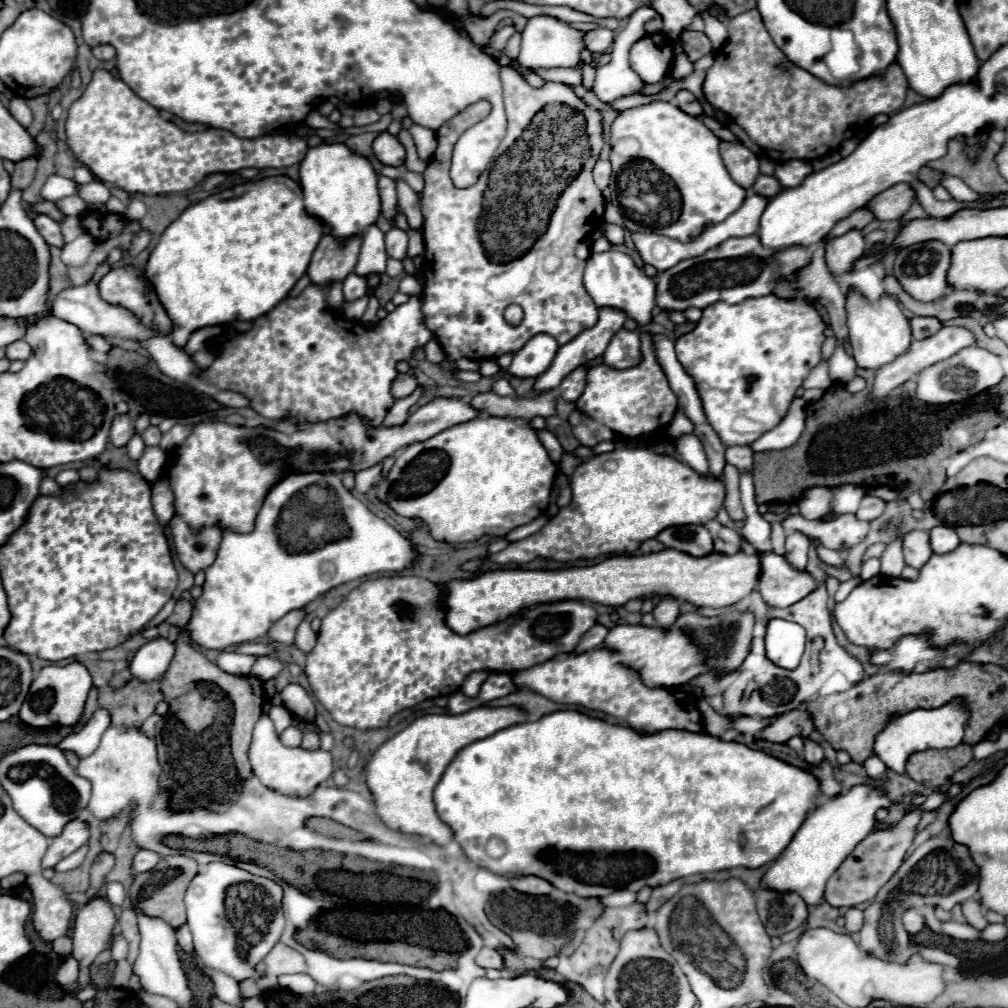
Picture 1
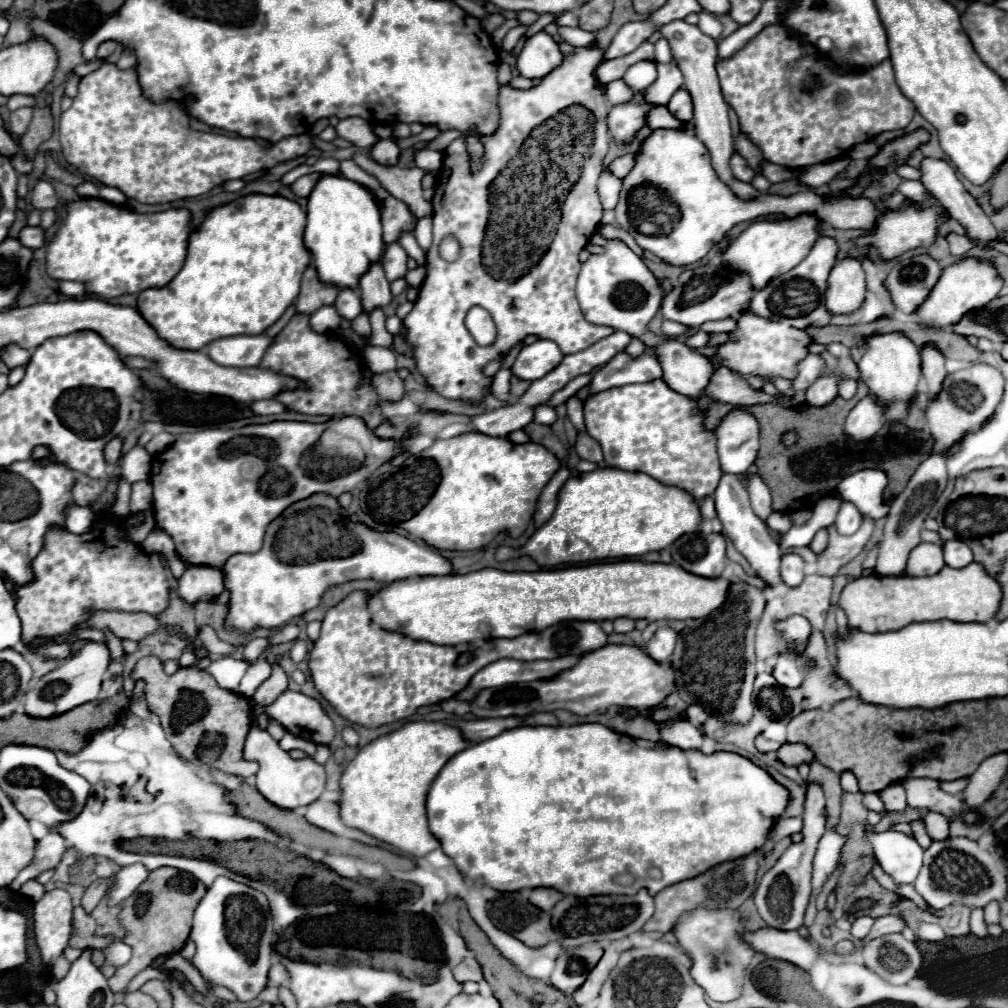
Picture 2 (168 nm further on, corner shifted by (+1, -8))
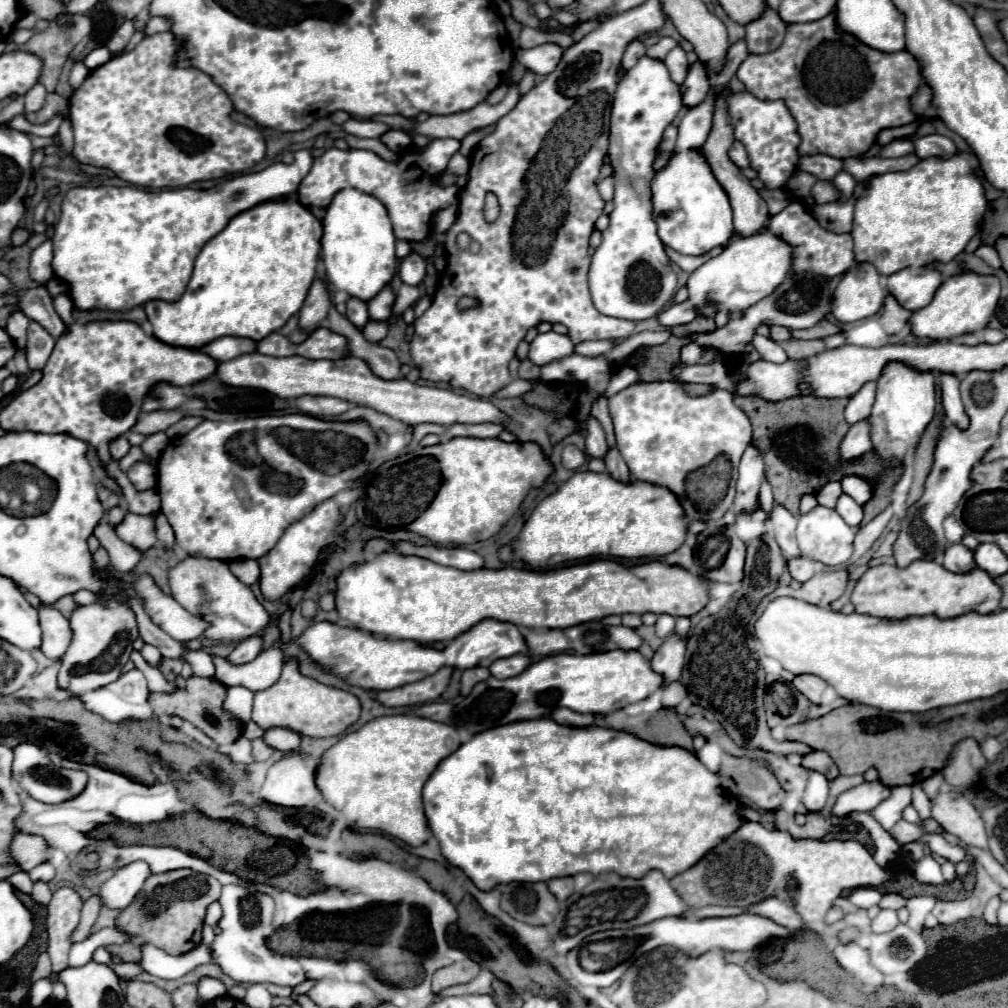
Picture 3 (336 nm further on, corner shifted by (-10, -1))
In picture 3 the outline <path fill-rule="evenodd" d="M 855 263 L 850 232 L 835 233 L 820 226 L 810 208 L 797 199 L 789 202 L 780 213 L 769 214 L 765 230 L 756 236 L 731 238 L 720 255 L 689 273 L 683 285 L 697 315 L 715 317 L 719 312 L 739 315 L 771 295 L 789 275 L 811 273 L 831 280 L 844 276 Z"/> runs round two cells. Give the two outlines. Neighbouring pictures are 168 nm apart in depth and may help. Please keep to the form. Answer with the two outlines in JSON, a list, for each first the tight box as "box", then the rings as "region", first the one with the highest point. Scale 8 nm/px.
[{"box":[765,200,855,280],"region":[[[799,200],[789,202],[780,213],[769,214],[765,230],[792,249],[790,275],[811,273],[824,280],[831,280],[847,273],[855,265],[853,240],[849,233],[835,233],[820,226],[810,208]]]},{"box":[683,230,792,317],"region":[[[766,230],[756,233],[756,236],[733,237],[720,255],[708,259],[704,265],[688,274],[683,283],[688,290],[687,300],[695,313],[702,317],[715,317],[719,312],[739,315],[771,295],[784,282],[790,275],[791,258],[792,249],[788,244]]]}]

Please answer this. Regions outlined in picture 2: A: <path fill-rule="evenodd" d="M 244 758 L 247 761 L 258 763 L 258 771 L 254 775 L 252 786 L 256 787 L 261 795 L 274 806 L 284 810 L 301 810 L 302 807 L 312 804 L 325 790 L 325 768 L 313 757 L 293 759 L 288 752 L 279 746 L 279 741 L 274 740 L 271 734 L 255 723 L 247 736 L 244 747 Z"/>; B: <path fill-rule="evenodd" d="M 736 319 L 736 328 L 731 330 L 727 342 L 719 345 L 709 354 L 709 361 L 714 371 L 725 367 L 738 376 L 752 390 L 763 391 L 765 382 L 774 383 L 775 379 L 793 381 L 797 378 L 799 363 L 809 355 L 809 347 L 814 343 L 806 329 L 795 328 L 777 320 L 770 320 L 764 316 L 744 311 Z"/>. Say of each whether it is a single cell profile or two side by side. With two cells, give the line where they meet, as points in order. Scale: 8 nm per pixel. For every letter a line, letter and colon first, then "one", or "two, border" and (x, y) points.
A: one
B: one

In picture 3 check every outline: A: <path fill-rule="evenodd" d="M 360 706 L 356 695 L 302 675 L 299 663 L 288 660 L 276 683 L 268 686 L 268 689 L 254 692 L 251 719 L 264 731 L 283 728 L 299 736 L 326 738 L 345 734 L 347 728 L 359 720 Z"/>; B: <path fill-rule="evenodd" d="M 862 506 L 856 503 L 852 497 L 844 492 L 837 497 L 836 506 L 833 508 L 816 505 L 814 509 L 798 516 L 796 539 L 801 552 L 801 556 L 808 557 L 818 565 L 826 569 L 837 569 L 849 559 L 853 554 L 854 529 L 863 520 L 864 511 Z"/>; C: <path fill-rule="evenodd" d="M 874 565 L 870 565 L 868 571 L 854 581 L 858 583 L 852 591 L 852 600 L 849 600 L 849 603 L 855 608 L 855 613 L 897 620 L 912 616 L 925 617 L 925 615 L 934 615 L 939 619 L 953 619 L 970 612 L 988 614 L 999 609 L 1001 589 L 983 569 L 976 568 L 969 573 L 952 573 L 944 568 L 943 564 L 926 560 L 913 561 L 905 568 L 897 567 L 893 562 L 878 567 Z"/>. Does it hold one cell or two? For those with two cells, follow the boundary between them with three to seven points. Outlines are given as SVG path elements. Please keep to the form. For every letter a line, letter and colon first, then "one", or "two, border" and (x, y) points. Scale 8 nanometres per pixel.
A: one
B: two, border (832, 508), (842, 518), (852, 526)
C: one

